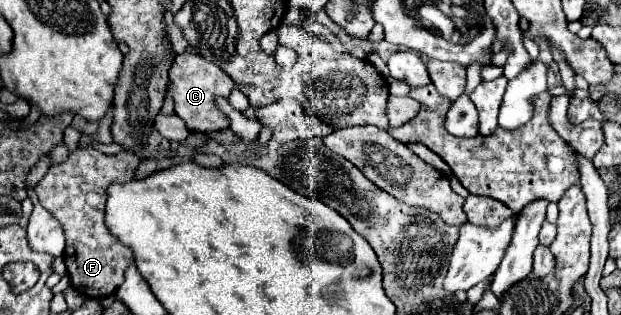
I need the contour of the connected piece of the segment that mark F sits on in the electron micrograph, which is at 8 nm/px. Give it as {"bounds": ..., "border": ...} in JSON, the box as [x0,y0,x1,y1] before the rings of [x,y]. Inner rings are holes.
{"bounds":[36,149,140,299],"border":[[[76,149],[62,165],[48,169],[44,179],[36,185],[40,205],[50,211],[66,231],[64,261],[72,285],[86,297],[104,299],[112,295],[124,281],[124,271],[132,261],[132,249],[122,245],[104,223],[106,189],[112,181],[128,183],[134,179],[140,159],[122,151],[118,155],[104,155],[96,149]]]}

